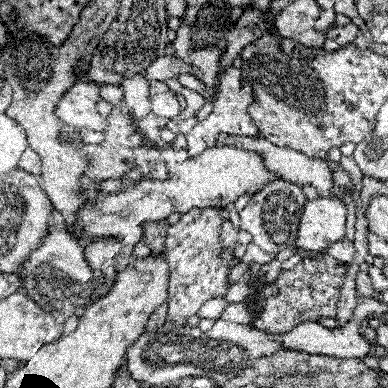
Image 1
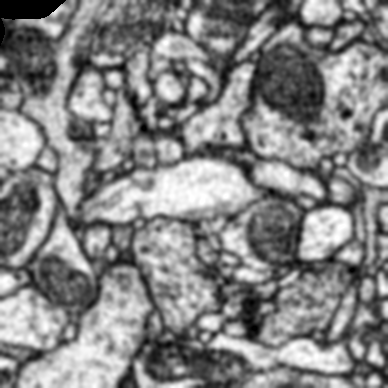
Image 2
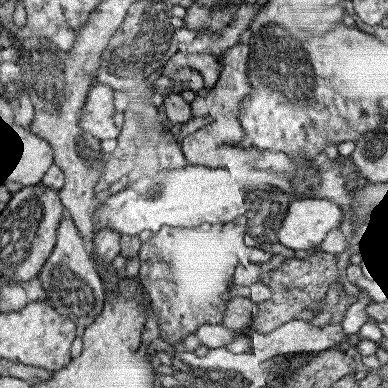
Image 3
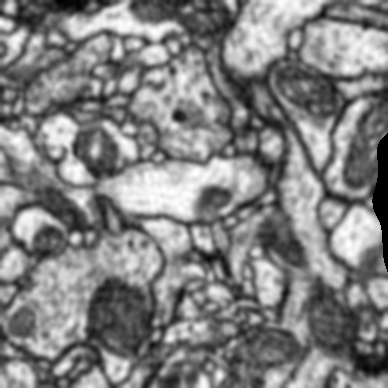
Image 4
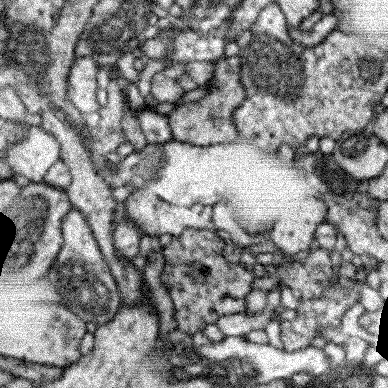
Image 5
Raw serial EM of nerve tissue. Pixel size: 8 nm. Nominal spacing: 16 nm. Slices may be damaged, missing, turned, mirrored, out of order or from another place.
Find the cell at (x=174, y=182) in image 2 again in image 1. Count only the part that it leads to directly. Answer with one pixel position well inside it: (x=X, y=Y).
(x=220, y=176)

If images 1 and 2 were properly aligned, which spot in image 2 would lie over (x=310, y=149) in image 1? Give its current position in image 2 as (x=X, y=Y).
(x=300, y=159)

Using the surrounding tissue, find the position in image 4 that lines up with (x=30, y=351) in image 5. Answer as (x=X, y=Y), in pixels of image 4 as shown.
(x=358, y=33)

